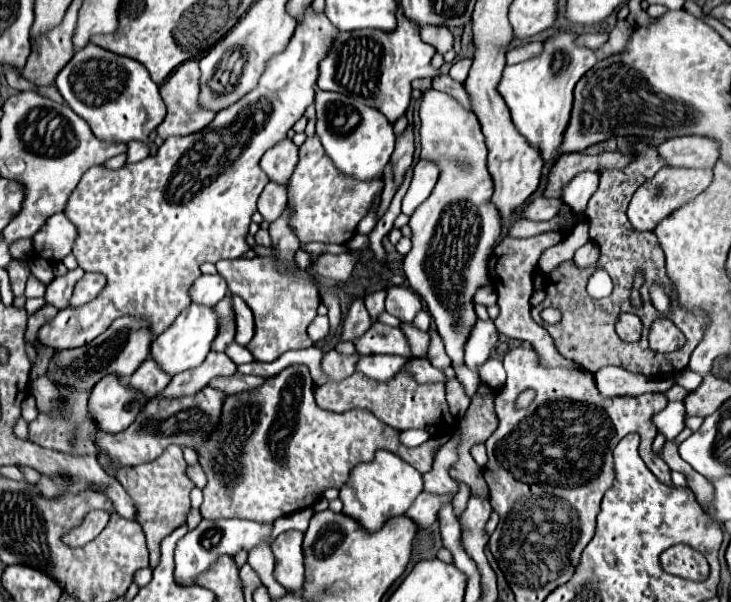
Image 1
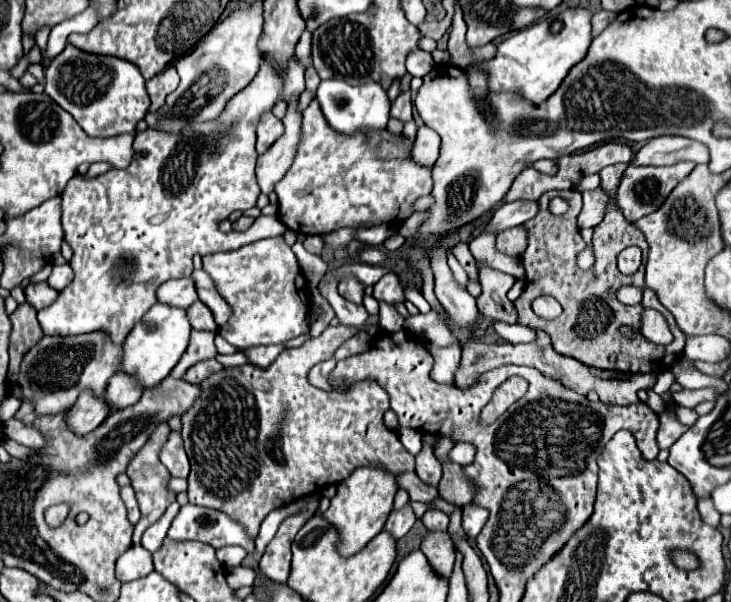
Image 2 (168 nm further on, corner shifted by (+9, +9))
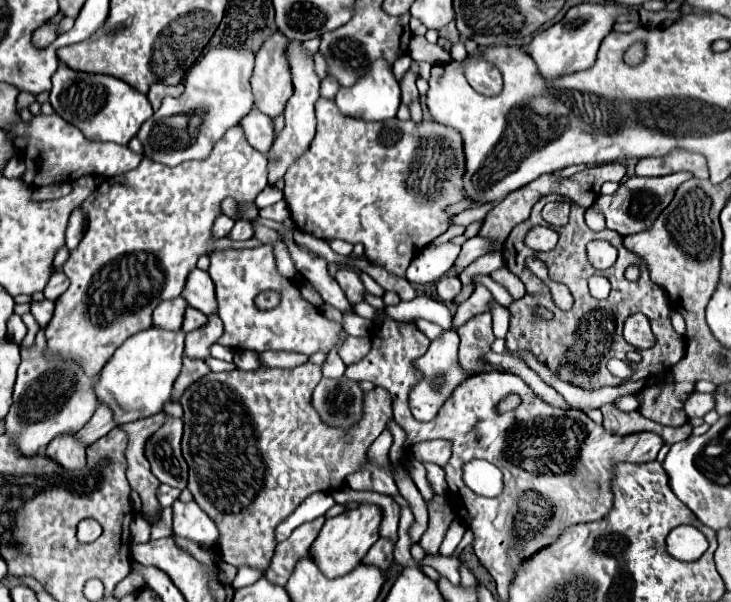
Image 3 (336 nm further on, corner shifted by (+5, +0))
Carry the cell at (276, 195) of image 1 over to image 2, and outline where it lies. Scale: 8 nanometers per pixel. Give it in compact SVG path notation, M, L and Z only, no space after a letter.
M296 103L288 105L288 113L282 121L286 127L284 137L280 137L280 141L276 141L276 145L272 145L268 153L260 155L256 165L258 187L264 195L270 195L274 191L274 185L284 177L284 173L292 165L292 157L296 155L296 145L300 139L300 121L302 121L302 117L296 113Z

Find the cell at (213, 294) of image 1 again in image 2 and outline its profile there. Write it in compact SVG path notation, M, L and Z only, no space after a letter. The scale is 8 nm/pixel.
M182 277L182 279L170 279L158 289L158 301L168 303L172 307L188 309L194 301L198 301L196 285L192 277Z

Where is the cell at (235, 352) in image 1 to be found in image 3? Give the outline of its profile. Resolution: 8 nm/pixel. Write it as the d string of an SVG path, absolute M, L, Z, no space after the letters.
M214 344L210 346L210 354L218 360L224 360L224 362L232 362L232 356L234 356L234 350L232 348L226 348L226 346L220 346L220 344Z

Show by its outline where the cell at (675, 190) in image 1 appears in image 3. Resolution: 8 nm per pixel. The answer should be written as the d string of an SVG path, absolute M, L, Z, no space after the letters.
M678 172L678 174L672 174L672 176L660 176L660 178L632 176L626 182L622 182L620 188L612 196L600 196L596 200L596 206L606 216L606 228L610 228L610 230L614 230L622 236L636 234L636 232L648 230L654 224L654 220L660 216L660 212L674 198L676 188L690 178L692 178L692 174L688 174L688 172Z

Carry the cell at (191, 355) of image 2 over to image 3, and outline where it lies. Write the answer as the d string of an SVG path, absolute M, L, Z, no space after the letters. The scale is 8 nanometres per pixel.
M212 314L208 316L208 322L198 328L198 330L192 330L186 334L186 356L190 358L206 358L210 356L208 348L220 338L222 334L222 322L220 322L220 316L218 314Z

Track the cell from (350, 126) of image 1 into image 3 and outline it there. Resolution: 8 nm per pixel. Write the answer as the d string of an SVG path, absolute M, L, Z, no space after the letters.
M376 60L370 70L358 78L352 86L348 88L340 88L340 92L336 94L336 104L340 108L342 114L354 116L354 118L362 118L362 120L388 120L394 118L400 106L400 86L398 80L394 78L392 66L386 60Z

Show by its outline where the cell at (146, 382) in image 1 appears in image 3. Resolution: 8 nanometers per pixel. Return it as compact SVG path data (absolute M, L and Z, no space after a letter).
M98 406L92 420L88 420L88 424L76 432L76 440L82 442L84 446L90 446L98 438L106 436L114 426L116 424L112 422L112 410L108 410L108 406Z

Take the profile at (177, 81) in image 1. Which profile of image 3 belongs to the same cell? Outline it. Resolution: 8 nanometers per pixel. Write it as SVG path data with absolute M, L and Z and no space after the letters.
M152 84L150 86L150 92L148 92L148 100L152 104L154 110L160 108L160 102L166 98L166 96L180 96L184 92L184 84L178 84L178 86L168 86L168 84Z

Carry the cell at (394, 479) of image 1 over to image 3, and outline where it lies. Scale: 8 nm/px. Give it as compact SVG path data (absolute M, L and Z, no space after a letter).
M360 504L354 512L344 512L334 518L326 518L318 538L308 550L308 556L316 562L320 572L324 572L326 578L344 576L350 570L354 570L360 564L360 558L368 552L368 546L380 538L378 526L382 522L382 512L374 504Z

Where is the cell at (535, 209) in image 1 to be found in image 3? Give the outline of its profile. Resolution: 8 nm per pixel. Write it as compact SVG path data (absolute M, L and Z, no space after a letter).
M480 236L470 238L468 242L462 244L462 252L460 252L460 256L456 258L456 262L454 262L454 274L460 276L462 270L466 270L476 258L488 254L490 250L492 250L492 242L490 242L490 240L480 238Z

